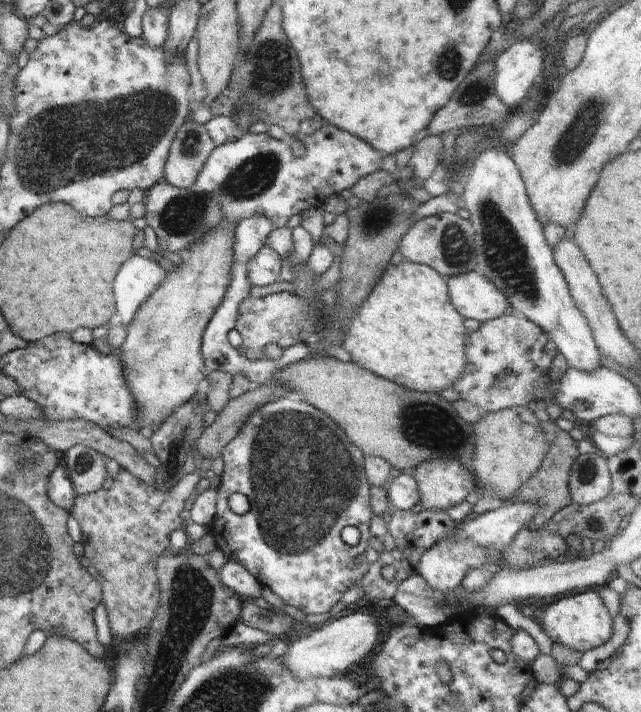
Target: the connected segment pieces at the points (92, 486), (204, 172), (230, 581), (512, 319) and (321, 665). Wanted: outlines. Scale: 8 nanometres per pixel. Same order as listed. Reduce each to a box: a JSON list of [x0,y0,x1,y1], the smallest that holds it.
[[62,445,108,496],[145,126,384,254],[218,560,261,602],[453,311,558,412],[279,608,380,680]]

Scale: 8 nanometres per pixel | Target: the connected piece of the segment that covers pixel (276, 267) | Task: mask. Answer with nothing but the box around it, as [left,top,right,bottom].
[247,245,281,286]

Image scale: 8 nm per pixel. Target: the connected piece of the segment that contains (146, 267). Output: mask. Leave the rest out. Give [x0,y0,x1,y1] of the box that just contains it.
[110,255,166,326]

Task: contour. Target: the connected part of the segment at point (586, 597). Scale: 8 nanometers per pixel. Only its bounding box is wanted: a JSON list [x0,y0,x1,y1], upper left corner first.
[541,589,614,653]

